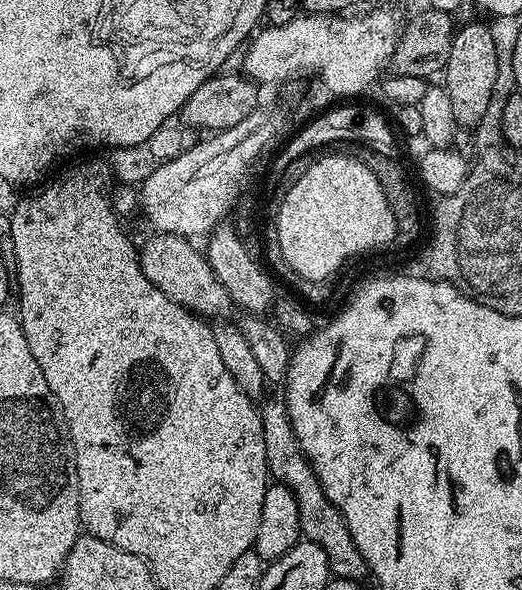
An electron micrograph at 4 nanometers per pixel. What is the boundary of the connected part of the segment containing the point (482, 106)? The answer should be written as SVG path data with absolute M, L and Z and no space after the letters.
M465 24L456 29L451 42L451 58L443 73L443 86L451 94L451 110L455 110L458 125L476 126L487 114L491 90L495 90L495 74L499 61L495 58L495 38L491 38L489 24Z

